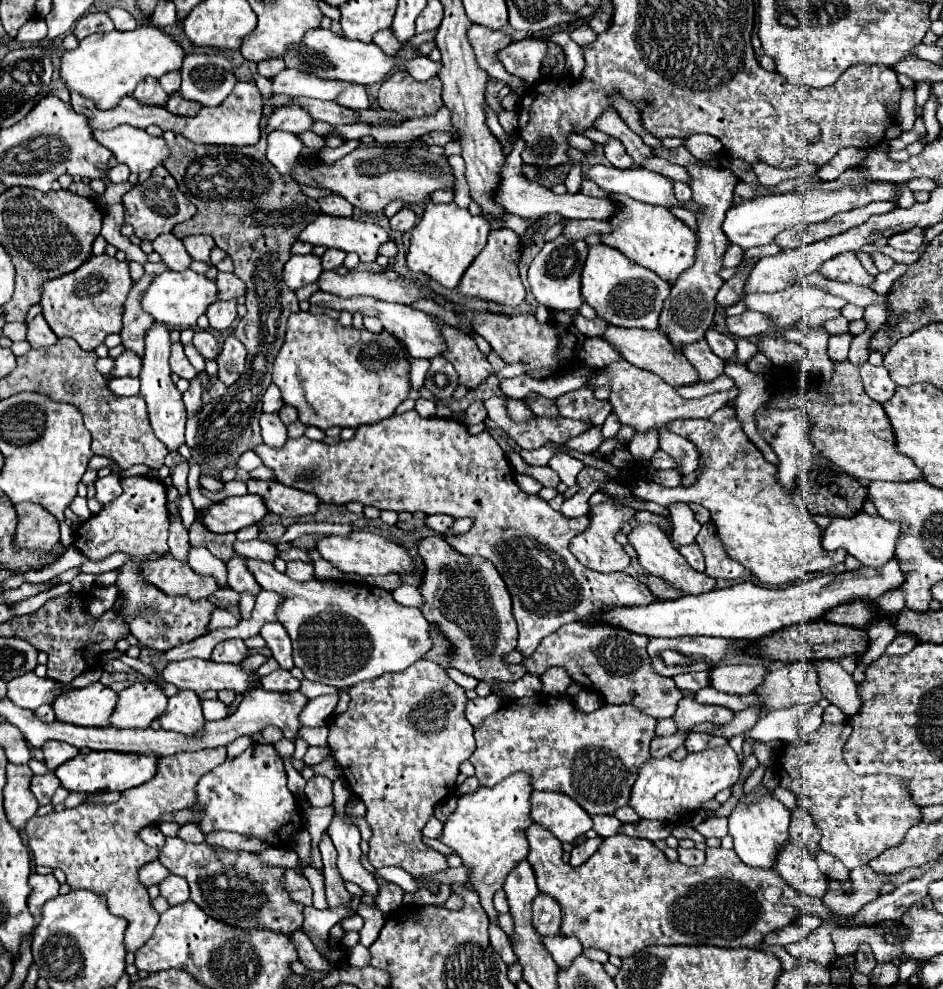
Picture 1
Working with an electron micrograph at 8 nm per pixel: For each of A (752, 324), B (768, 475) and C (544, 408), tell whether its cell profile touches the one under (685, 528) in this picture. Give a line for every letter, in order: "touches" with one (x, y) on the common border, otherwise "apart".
A: apart
B: touches (677, 501)
C: apart

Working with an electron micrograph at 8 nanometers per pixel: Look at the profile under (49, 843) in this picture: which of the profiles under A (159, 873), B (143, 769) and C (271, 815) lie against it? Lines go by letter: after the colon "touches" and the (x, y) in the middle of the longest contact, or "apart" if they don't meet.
A: touches (138, 872)
B: touches (147, 781)
C: touches (202, 776)

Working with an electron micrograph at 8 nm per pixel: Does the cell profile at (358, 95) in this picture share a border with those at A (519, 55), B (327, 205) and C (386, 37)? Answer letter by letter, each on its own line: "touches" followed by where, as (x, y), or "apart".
A: apart
B: apart
C: apart

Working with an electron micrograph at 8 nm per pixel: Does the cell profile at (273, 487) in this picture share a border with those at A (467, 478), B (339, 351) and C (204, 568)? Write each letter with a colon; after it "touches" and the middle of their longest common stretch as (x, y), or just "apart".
A: touches (298, 489)
B: apart
C: apart

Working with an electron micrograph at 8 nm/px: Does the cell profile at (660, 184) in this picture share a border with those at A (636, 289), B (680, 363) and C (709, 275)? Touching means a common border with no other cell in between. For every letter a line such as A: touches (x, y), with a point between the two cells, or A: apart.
A: apart
B: apart
C: touches (698, 205)

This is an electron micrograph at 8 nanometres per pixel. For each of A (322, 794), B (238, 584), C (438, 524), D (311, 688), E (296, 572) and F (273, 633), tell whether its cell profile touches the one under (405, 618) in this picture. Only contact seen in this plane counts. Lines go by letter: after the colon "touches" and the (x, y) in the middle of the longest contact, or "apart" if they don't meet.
A: apart
B: touches (252, 574)
C: apart
D: touches (320, 681)
E: touches (297, 580)
F: touches (290, 641)

